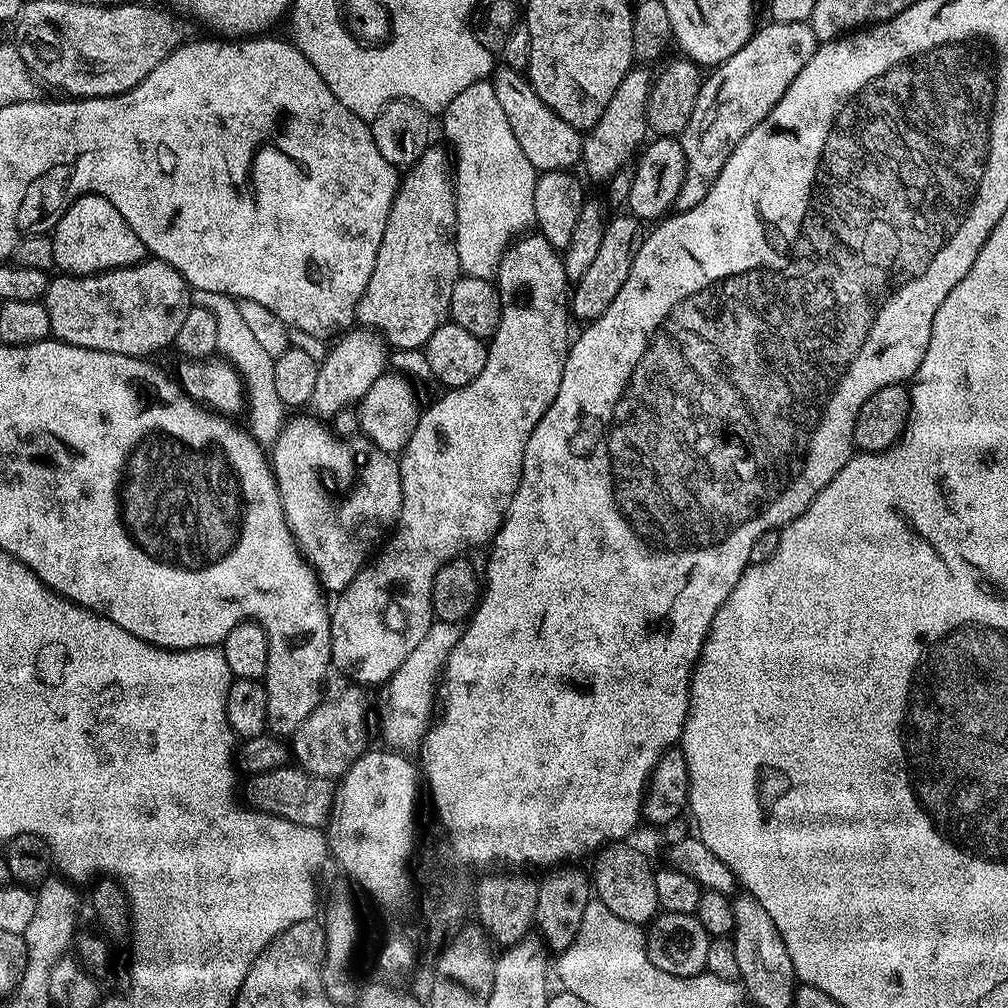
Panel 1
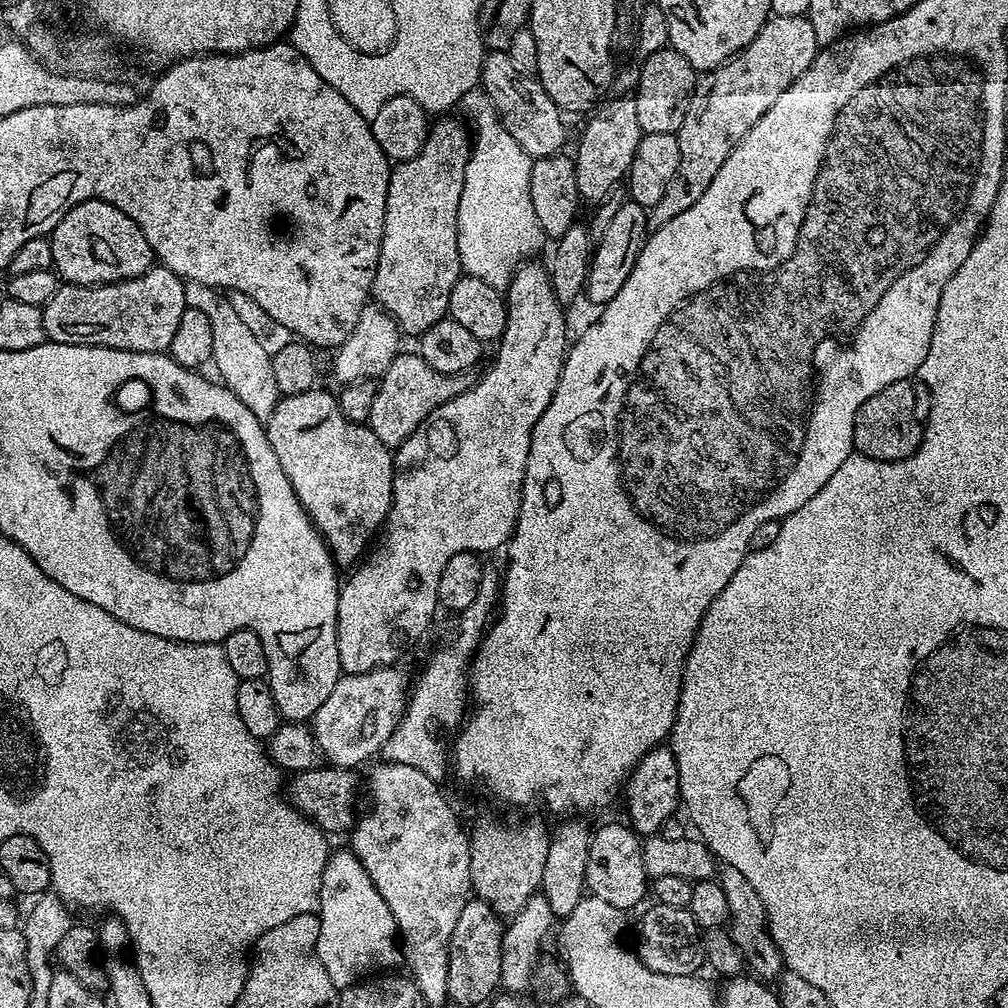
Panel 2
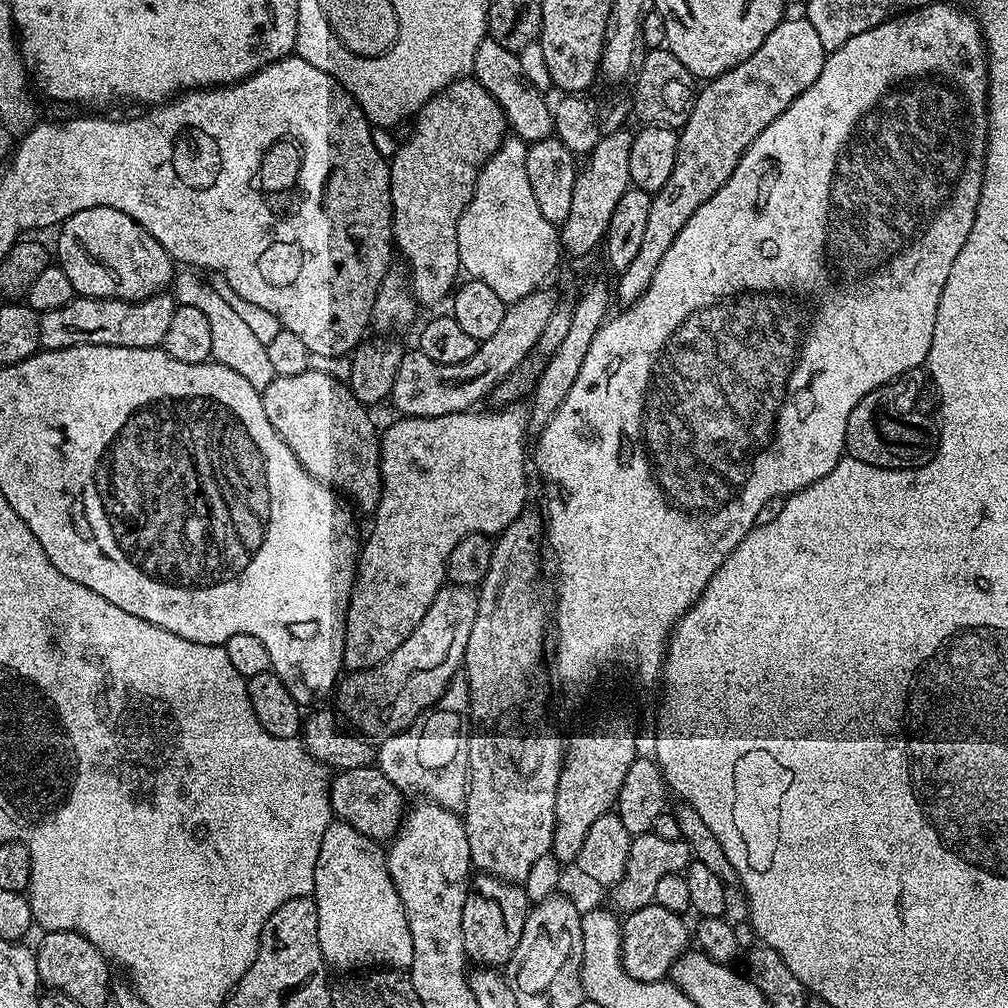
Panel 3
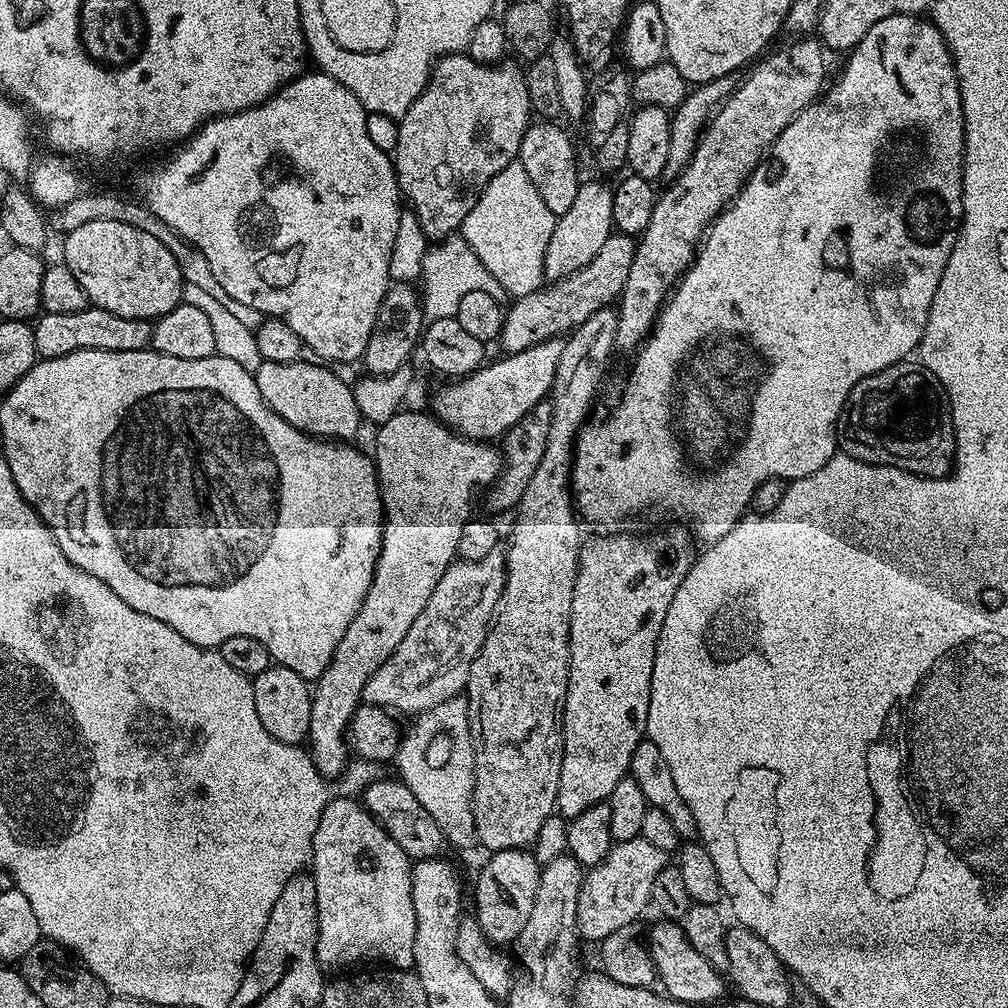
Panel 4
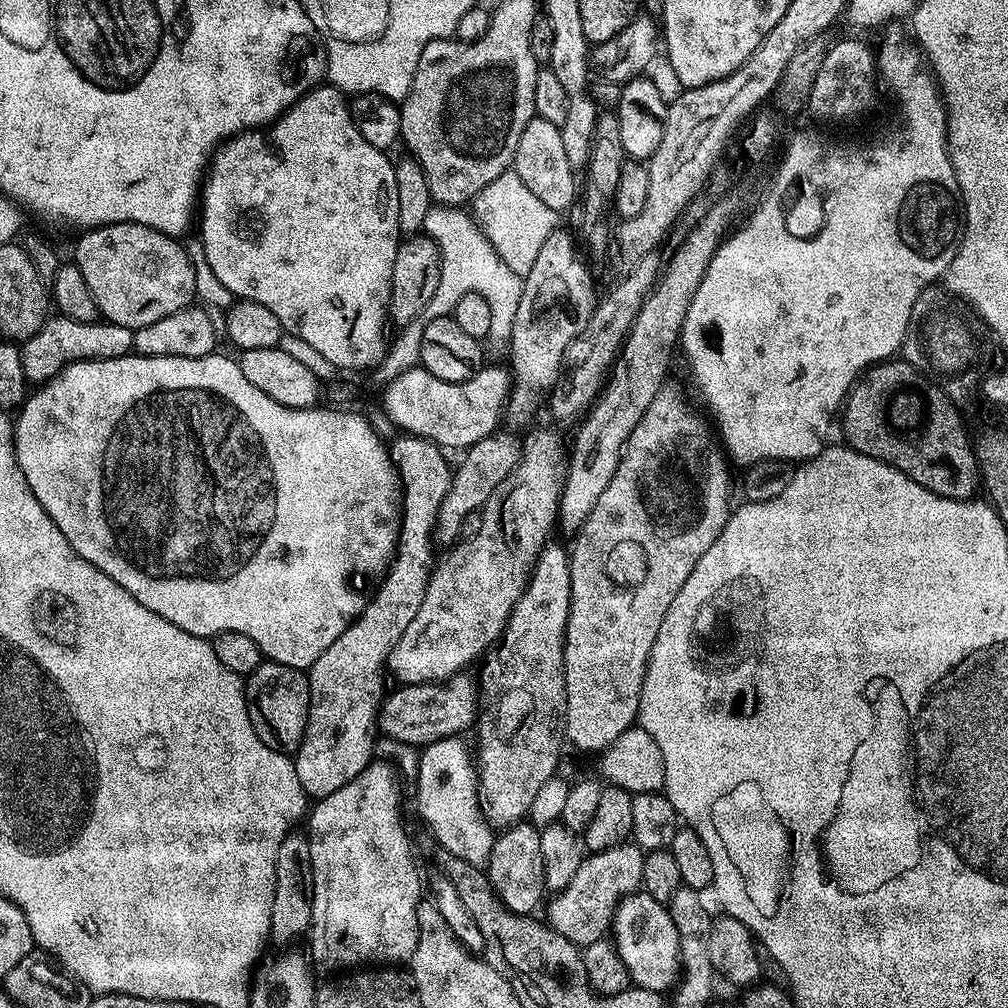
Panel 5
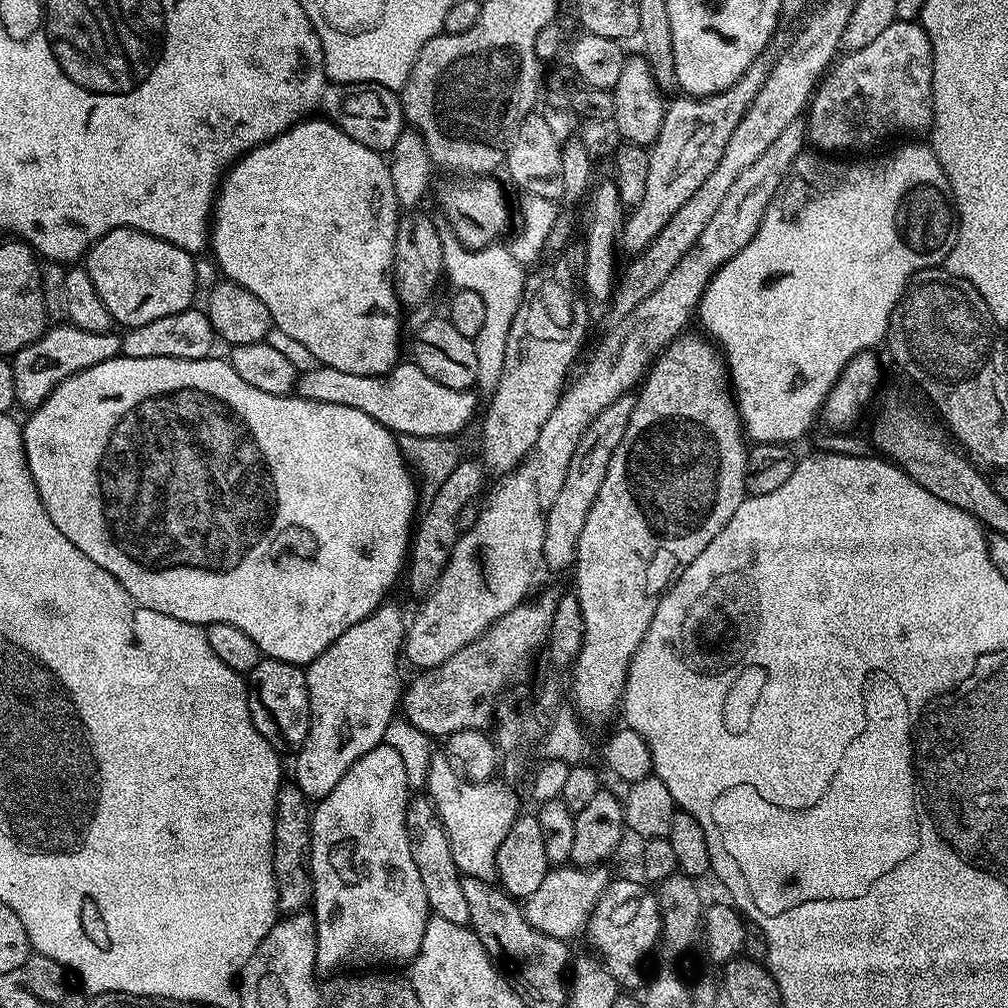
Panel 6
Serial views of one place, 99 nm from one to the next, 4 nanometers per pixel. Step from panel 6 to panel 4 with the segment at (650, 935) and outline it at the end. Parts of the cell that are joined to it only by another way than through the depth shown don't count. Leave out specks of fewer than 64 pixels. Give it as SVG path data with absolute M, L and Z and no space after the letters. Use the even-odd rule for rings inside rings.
M661 919L654 932L648 936L649 952L656 967L659 983L664 983L663 991L673 1000L690 1002L694 1006L710 1006L725 995L726 980L721 969L710 966L694 946L690 946L690 938L686 938L683 927L679 923Z

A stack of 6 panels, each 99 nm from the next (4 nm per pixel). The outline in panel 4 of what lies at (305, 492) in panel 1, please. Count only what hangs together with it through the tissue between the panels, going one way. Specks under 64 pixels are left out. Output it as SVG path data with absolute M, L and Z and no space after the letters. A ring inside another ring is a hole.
M291 360L290 362L270 362L263 361L254 373L256 385L266 401L269 408L273 408L290 426L294 426L299 432L306 432L310 436L317 438L327 438L332 442L348 442L352 435L359 430L362 425L362 417L358 406L355 404L355 394L353 386L347 385L336 378L331 367L325 365L310 365L306 361Z

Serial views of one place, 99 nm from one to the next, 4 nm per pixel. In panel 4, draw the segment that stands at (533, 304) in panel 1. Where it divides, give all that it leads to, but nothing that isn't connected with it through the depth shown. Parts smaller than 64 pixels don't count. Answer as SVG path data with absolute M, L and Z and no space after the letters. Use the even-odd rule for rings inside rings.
M396 412L392 418L383 421L376 432L376 481L380 483L380 501L384 504L384 533L382 534L378 562L370 590L354 614L354 622L346 626L342 642L334 650L332 660L320 679L315 681L310 710L310 730L307 743L312 744L310 755L316 769L325 778L335 778L344 771L350 761L350 749L346 739L348 724L352 721L354 710L362 703L362 693L366 682L386 662L388 656L398 650L398 642L406 638L406 630L414 626L414 618L426 610L438 578L457 559L458 537L462 535L462 526L473 519L472 499L481 490L495 484L502 467L502 456L492 449L493 445L479 440L468 440L448 428L435 416L424 412Z

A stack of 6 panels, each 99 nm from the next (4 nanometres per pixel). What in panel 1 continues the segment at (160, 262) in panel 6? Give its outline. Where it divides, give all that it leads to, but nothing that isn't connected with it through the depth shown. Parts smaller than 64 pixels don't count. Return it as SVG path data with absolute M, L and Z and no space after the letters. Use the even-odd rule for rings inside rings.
M80 196L62 214L51 233L54 262L61 273L90 276L93 272L108 272L111 268L125 268L145 259L146 249L130 230L126 218L101 196Z

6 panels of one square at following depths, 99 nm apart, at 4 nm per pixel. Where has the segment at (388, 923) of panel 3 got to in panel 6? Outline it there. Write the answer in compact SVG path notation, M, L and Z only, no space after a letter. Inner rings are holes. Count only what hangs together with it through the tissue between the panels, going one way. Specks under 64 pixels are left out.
M380 744L374 750L370 750L366 754L362 754L362 758L358 758L358 762L354 762L354 766L350 766L350 770L346 770L346 774L342 774L342 779L338 782L338 786L334 786L334 790L330 790L330 794L326 794L326 798L315 801L314 807L311 809L312 814L312 902L311 907L314 909L316 918L316 970L317 973L332 972L328 974L340 974L345 970L368 970L373 966L388 966L384 964L400 964L411 962L416 959L418 950L422 946L422 934L426 930L426 922L429 918L428 903L426 902L426 890L422 890L422 878L418 878L418 866L414 866L414 858L410 854L410 838L406 830L406 810L410 799L410 787L407 782L407 774L405 763L402 762L401 755L398 754L394 747L388 744Z

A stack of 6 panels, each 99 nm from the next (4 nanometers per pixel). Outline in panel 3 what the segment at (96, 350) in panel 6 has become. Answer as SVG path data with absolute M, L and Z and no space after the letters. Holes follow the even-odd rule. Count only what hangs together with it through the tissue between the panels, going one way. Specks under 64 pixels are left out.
M157 294L145 300L74 298L66 302L66 306L58 306L58 310L40 313L40 347L50 352L74 346L158 348L164 343L177 306L176 300L168 294Z

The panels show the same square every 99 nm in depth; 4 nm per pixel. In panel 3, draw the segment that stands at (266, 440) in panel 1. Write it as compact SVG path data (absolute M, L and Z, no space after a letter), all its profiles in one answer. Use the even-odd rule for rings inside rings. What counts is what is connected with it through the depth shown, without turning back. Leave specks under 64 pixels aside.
M182 270L173 277L170 290L173 299L179 305L197 307L209 319L210 344L213 361L235 370L255 388L263 390L276 375L270 364L268 347L255 337L247 323L239 317L236 310L229 306L220 295L214 291L209 281L194 270Z

